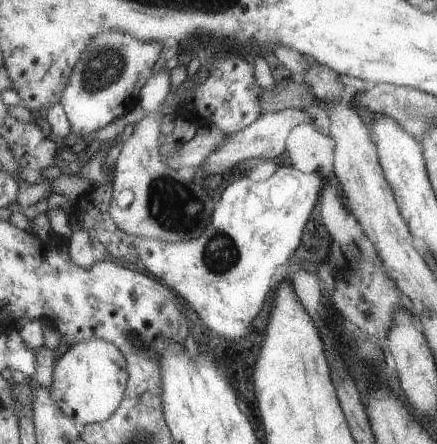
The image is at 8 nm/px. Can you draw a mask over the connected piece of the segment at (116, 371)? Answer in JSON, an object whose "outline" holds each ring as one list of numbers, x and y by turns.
{"outline":[[100,339,80,342,59,358,52,384,56,404,81,425,98,424,110,420,125,401,131,372,125,351,114,342]]}

